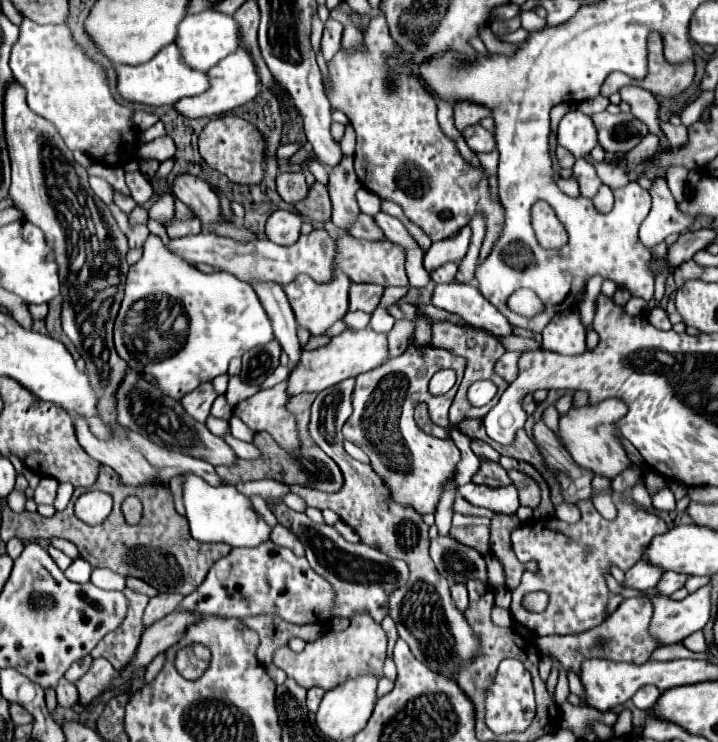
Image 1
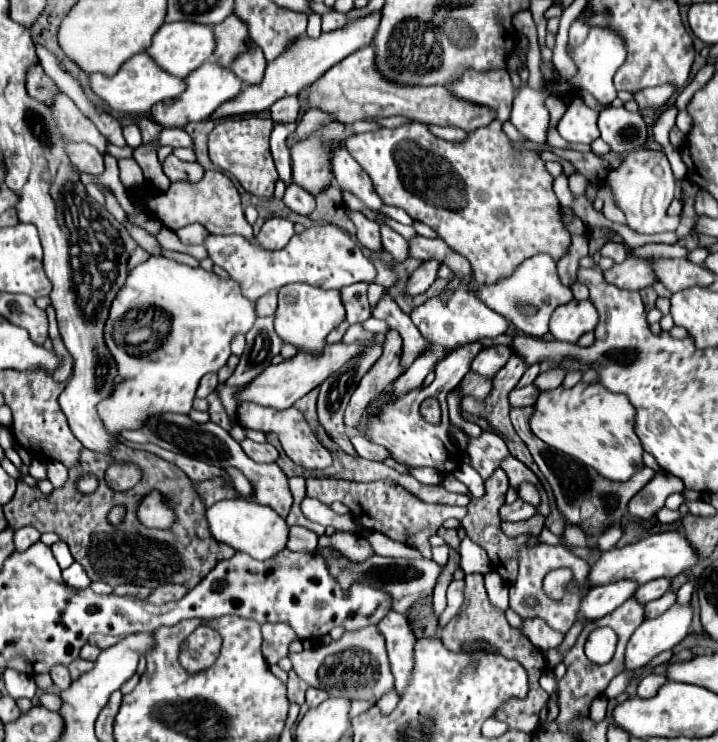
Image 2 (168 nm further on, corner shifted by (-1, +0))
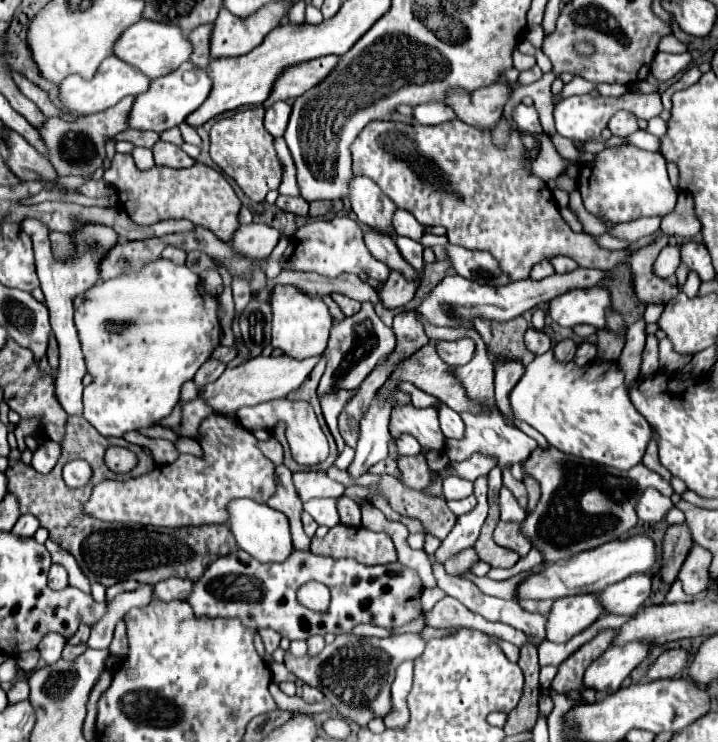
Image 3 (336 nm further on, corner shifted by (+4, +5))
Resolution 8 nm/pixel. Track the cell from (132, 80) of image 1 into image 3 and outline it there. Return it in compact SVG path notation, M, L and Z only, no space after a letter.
M109 56L103 60L103 64L99 66L97 74L91 80L85 80L73 74L59 84L59 90L61 90L61 100L65 108L71 108L71 112L77 112L77 114L95 114L115 106L125 96L139 96L141 92L149 90L149 84L151 84L149 76L145 76L143 72L137 72L137 68L133 68L131 64L125 64L117 56Z

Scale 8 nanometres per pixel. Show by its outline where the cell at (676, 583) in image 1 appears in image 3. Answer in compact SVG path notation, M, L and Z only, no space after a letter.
M633 574L601 592L601 604L609 614L635 614L651 594L651 576Z

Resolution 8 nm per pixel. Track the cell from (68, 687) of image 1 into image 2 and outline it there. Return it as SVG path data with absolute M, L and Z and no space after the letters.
M54 665L54 669L50 669L50 675L52 675L52 681L54 681L54 685L56 685L58 689L66 689L66 687L70 687L70 683L72 683L66 665Z

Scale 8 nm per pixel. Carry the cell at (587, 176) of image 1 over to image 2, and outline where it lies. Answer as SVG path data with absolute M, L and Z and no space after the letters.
M580 173L570 175L570 191L574 197L582 197L586 191L586 177Z

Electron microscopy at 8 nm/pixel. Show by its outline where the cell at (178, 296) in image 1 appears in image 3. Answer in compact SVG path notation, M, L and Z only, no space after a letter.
M159 258L153 262L147 262L141 270L137 272L125 272L113 280L107 280L103 284L93 286L91 290L87 290L83 296L79 296L75 300L75 326L79 332L79 340L83 346L83 354L85 354L85 364L87 364L87 372L93 374L93 382L85 388L83 392L83 406L85 406L85 420L103 436L122 437L129 430L145 430L153 424L157 424L159 420L163 420L165 416L171 414L173 406L179 402L179 394L181 394L181 386L191 380L195 376L195 372L199 370L199 366L203 362L207 362L213 354L213 350L219 346L219 334L221 334L221 326L219 326L219 318L217 318L217 308L219 308L219 300L217 296L205 292L199 276L195 272L191 272L187 266L179 266L171 260Z

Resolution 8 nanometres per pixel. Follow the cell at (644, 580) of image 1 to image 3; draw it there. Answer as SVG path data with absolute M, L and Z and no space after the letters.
M593 592L585 596L567 596L555 600L547 618L547 640L567 642L571 636L589 628L603 614L599 596L601 592Z

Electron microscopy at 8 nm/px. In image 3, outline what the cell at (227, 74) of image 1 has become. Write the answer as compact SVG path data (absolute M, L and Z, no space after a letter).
M191 62L181 64L181 68L173 70L171 74L153 80L151 88L145 94L139 94L135 98L135 104L133 104L131 114L129 114L129 128L155 130L161 134L169 128L179 126L181 122L185 122L185 118L191 112L195 112L207 100L211 86L213 86L213 82L205 70L193 66Z

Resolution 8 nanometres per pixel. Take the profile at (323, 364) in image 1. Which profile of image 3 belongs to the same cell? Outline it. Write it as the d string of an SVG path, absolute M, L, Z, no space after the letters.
M285 354L283 356L269 356L269 358L257 356L237 368L227 368L219 376L217 382L205 386L203 398L217 414L235 414L243 406L255 406L255 404L269 402L269 400L287 398L289 392L297 390L305 382L305 378L311 374L311 370L315 368L319 358L321 356L307 358L307 360L295 360Z

